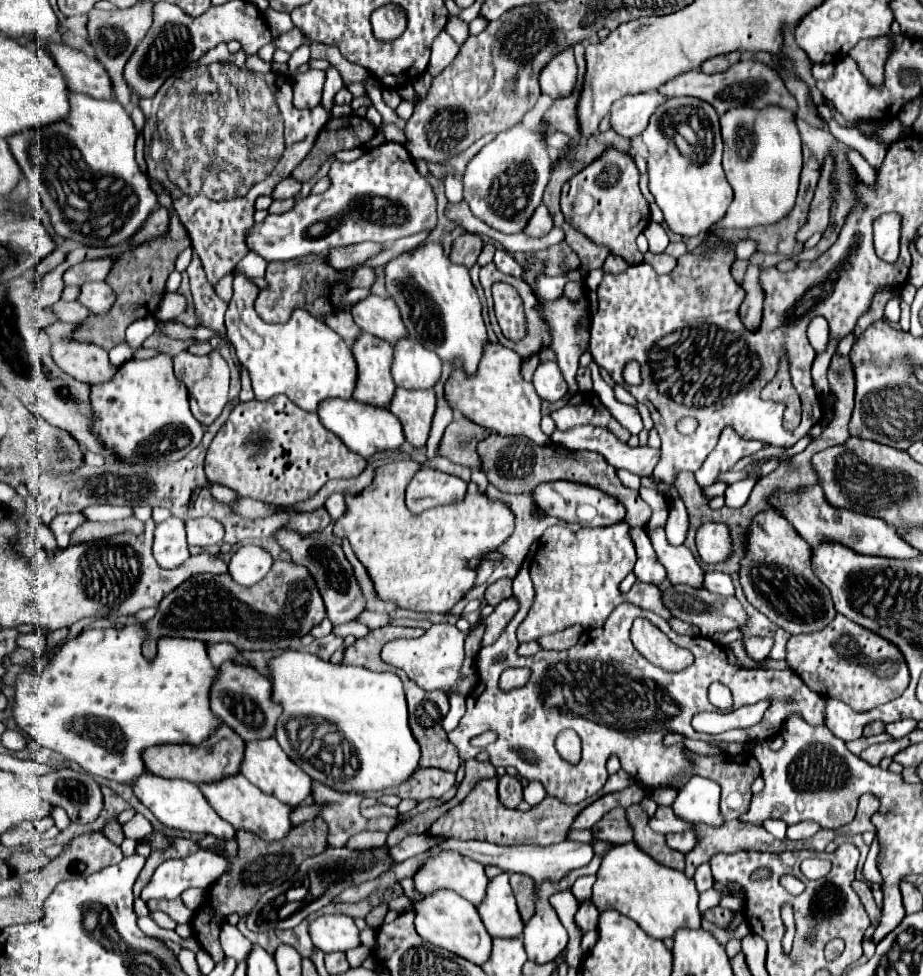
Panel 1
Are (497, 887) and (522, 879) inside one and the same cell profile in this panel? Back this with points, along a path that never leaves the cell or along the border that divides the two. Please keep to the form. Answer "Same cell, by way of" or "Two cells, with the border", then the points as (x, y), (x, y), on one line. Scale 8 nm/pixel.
Two cells, with the border (511, 873), (509, 881), (517, 902), (518, 912), (520, 913), (520, 916), (522, 917), (522, 920), (525, 923)

